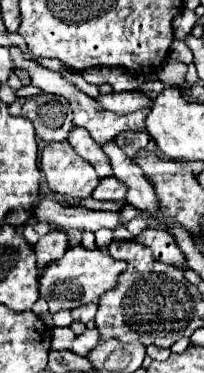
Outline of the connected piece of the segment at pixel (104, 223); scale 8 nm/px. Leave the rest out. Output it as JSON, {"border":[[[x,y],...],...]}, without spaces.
{"border":[[[41,199],[33,209],[37,221],[47,221],[49,225],[59,227],[61,231],[97,231],[101,227],[115,229],[121,225],[119,215],[113,211],[89,211],[83,207],[65,207],[53,199]]]}

